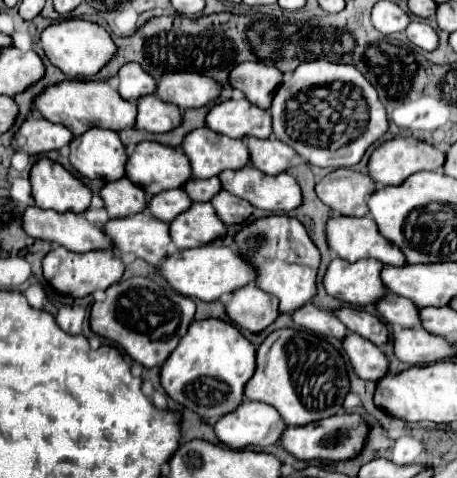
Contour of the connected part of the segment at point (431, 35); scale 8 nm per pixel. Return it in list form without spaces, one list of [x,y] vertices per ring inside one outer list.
[[[412,22],[406,28],[406,34],[408,34],[408,40],[412,44],[420,46],[426,52],[432,52],[432,50],[438,48],[438,32],[424,22]]]

